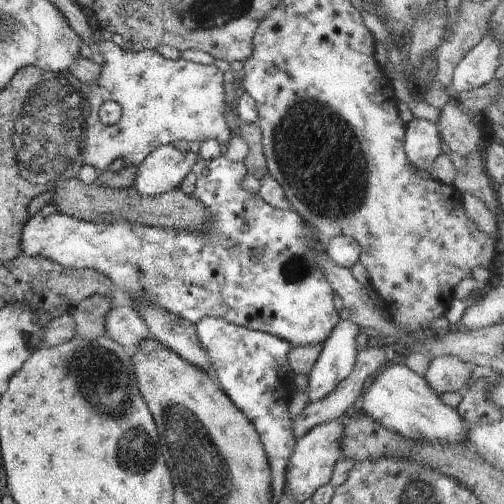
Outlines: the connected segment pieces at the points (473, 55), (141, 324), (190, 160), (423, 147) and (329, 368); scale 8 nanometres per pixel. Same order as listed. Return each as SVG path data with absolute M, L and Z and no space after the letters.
M487 32L482 40L469 50L454 69L451 88L464 92L480 88L494 78L500 66L500 42Z
M132 304L114 306L106 316L106 336L133 350L142 340L150 338L149 328Z
M172 145L159 146L149 152L148 156L137 166L134 187L140 194L148 196L170 192L173 188L181 186L182 181L192 172L192 167L199 158L198 155L190 151L182 153Z
M418 118L405 123L404 150L416 169L429 171L436 158L445 151L437 124Z
M341 319L325 340L308 378L309 403L328 396L352 374L359 347L356 336L361 327L352 320Z

